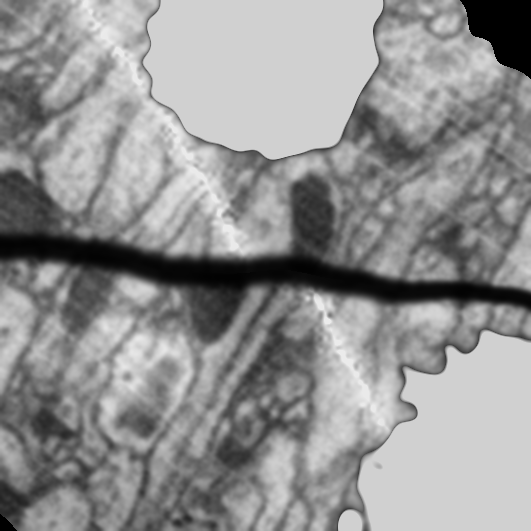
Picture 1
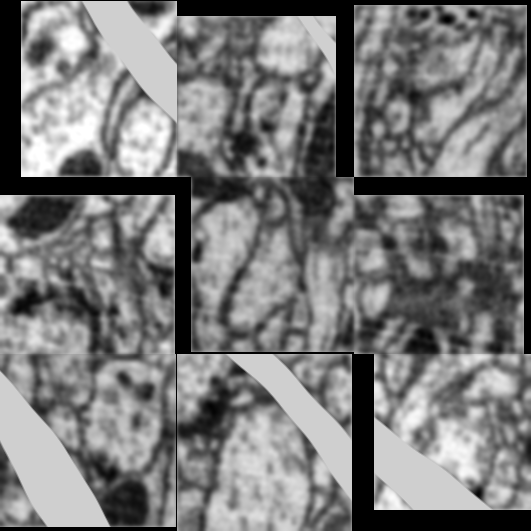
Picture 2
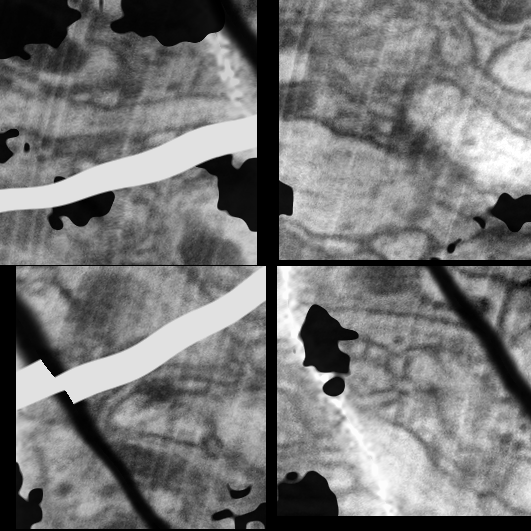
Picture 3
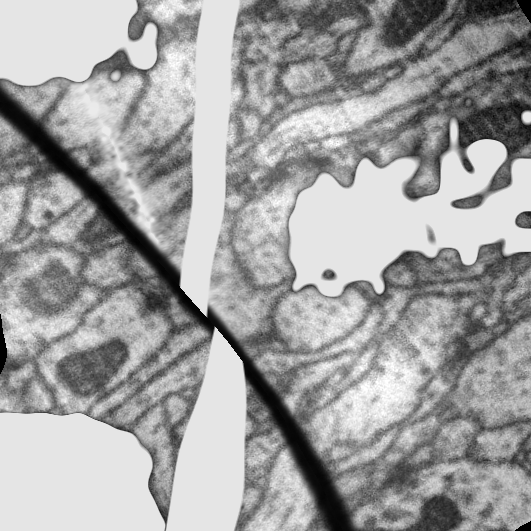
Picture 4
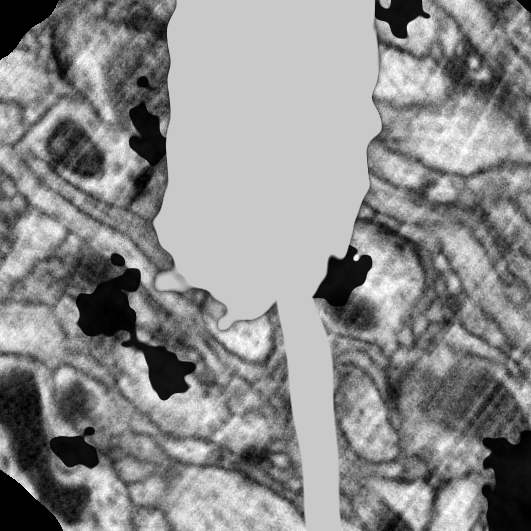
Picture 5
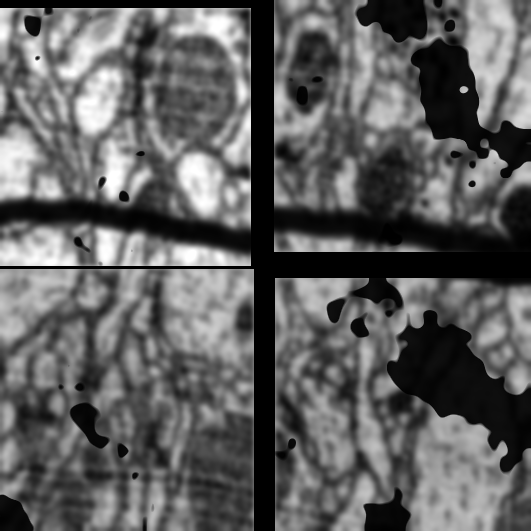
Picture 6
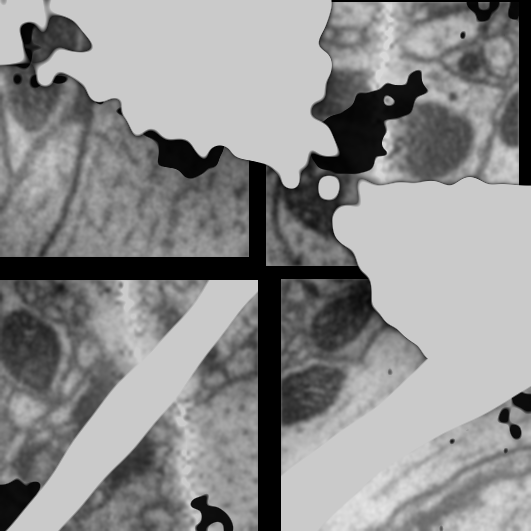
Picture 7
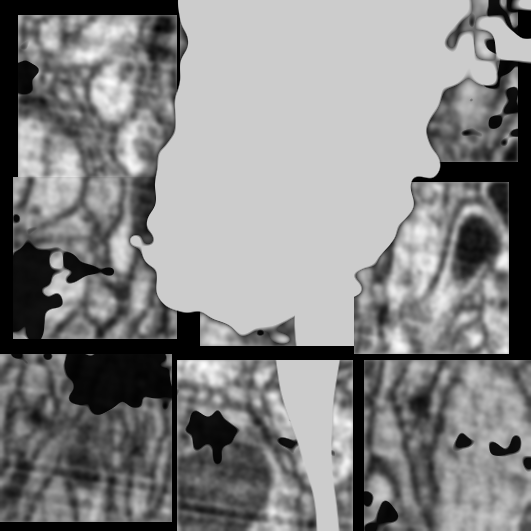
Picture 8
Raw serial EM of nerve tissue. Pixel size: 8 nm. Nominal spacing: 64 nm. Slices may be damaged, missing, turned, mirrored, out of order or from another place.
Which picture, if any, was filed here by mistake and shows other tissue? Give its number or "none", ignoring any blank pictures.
7

